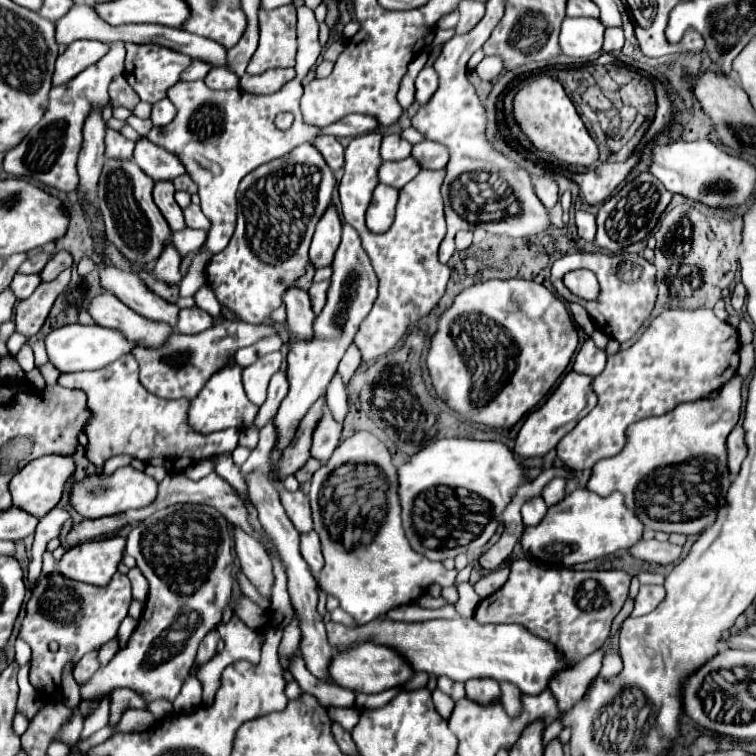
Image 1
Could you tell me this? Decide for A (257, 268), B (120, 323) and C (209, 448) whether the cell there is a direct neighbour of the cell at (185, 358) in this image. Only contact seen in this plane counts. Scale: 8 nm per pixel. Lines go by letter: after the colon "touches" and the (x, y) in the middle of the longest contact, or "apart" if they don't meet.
A: touches (252, 323)
B: touches (156, 348)
C: touches (147, 389)

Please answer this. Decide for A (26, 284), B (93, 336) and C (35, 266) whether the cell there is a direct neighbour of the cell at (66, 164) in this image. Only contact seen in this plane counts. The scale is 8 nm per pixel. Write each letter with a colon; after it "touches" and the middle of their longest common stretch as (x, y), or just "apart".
A: apart
B: apart
C: apart

